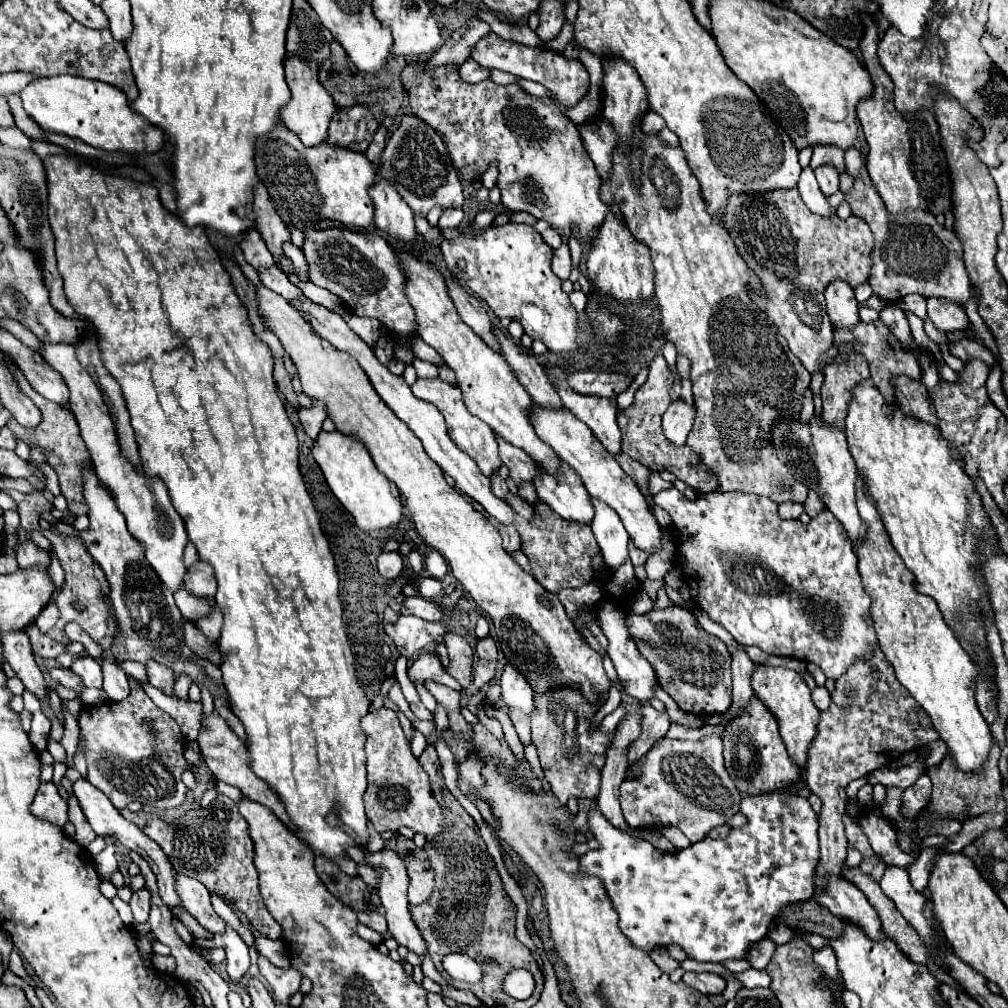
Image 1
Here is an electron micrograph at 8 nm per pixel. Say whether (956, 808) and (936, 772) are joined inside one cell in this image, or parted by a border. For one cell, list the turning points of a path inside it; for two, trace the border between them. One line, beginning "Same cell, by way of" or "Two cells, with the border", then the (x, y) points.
Same cell, by way of (945, 791)

